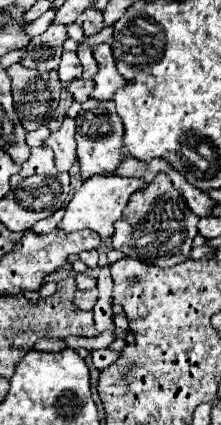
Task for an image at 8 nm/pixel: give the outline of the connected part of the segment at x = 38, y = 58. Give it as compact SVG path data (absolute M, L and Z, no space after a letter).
M50 24L50 28L32 38L30 46L26 48L26 54L20 58L20 64L24 68L34 68L42 72L58 70L60 56L62 56L62 44L68 38L66 26L62 24Z

